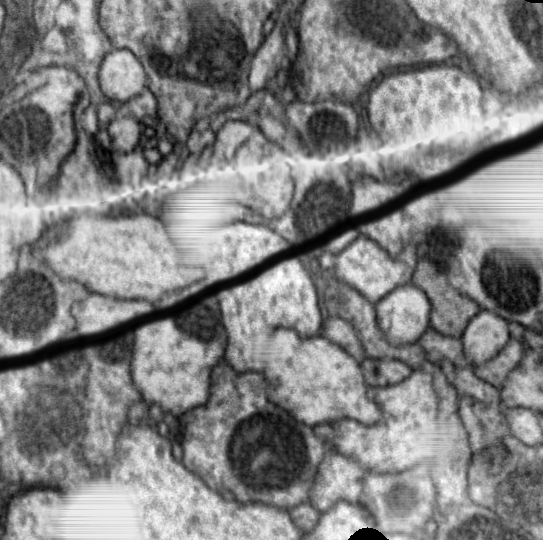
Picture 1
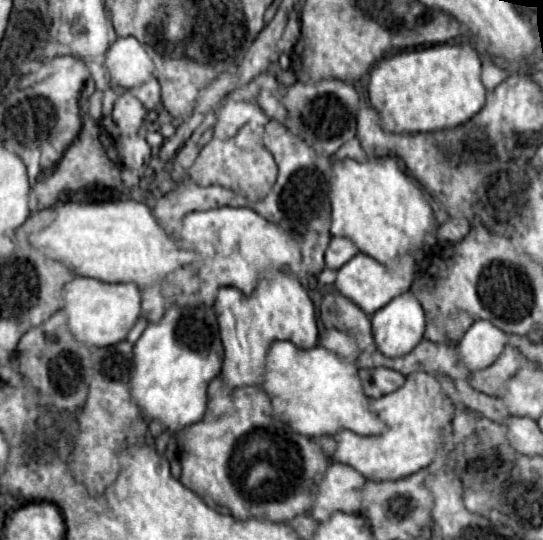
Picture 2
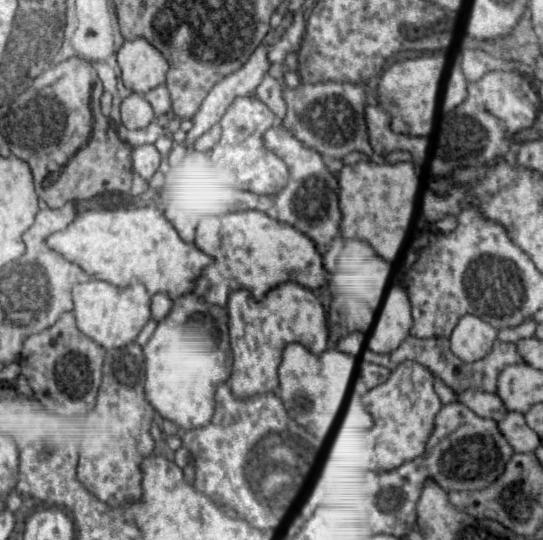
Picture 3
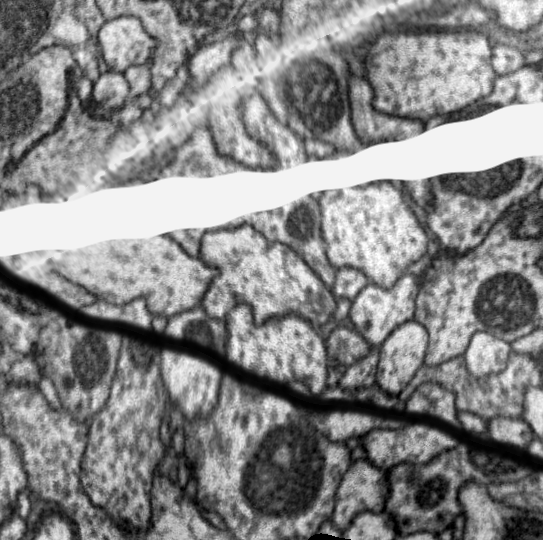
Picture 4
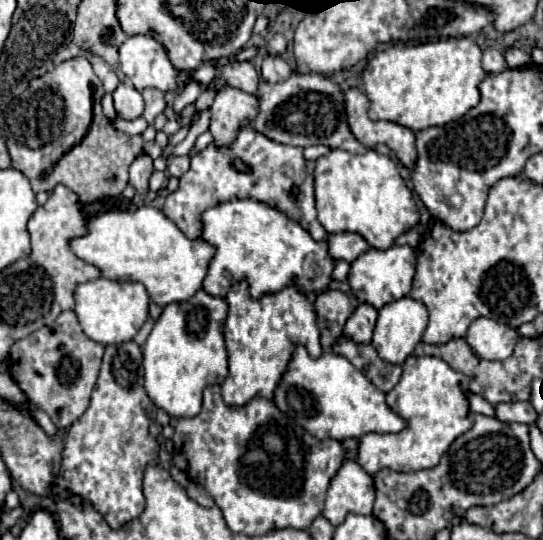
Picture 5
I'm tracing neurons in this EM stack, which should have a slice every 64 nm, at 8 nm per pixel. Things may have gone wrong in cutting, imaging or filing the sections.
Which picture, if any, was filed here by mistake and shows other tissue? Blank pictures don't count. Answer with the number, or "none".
none

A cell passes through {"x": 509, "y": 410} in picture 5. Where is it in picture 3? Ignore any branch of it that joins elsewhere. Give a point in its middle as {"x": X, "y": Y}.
{"x": 485, "y": 405}

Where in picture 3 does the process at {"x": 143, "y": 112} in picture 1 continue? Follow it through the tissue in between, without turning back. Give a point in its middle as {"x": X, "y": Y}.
{"x": 160, "y": 98}

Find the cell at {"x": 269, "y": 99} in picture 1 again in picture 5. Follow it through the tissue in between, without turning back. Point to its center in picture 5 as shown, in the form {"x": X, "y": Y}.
{"x": 243, "y": 76}

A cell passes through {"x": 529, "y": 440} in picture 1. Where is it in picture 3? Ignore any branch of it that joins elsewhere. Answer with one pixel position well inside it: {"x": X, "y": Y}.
{"x": 515, "y": 427}

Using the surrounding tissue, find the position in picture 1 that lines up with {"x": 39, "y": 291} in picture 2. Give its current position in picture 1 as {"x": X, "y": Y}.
{"x": 56, "y": 309}

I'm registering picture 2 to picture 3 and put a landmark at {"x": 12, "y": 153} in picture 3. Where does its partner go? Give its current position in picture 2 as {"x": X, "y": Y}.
{"x": 6, "y": 151}

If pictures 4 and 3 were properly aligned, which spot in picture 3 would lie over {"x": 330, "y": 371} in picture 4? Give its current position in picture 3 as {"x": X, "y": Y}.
{"x": 332, "y": 334}

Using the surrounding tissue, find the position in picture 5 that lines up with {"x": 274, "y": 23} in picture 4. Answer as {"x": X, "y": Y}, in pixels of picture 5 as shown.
{"x": 286, "y": 50}

